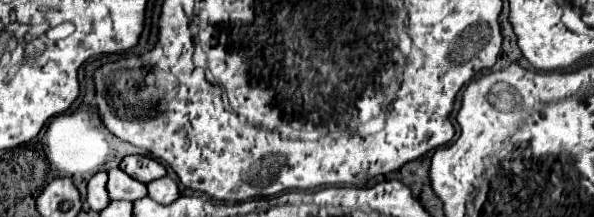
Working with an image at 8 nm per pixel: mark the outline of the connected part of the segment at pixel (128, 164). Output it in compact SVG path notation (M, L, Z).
M128 155L120 163L120 169L126 171L130 177L140 179L142 183L150 183L150 181L156 181L156 179L166 177L164 165L160 165L152 157L144 157L144 155Z

